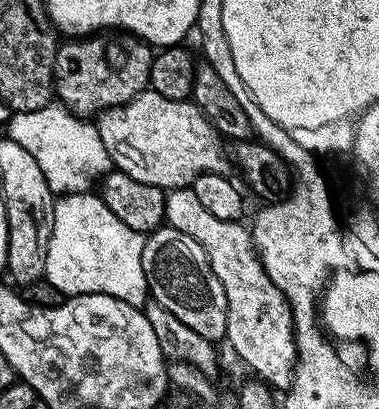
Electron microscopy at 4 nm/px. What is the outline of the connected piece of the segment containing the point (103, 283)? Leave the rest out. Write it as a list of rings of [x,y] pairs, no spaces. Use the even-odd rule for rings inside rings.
[[[93,192],[60,195],[54,206],[53,234],[46,252],[44,279],[65,296],[103,293],[140,309],[149,293],[144,276],[144,233],[121,222]]]

